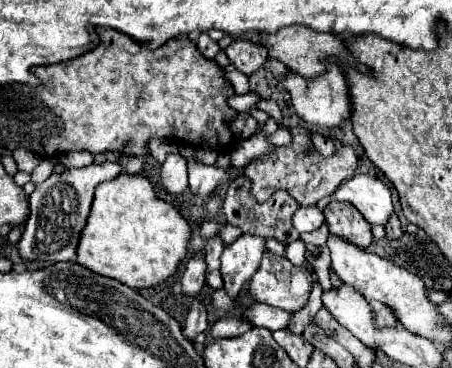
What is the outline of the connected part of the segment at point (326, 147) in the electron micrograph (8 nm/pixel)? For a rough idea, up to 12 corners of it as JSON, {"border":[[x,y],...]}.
{"border":[[305,124],[306,128],[311,133],[311,140],[315,148],[323,156],[333,154],[335,146],[331,140],[325,136],[311,132]]}

